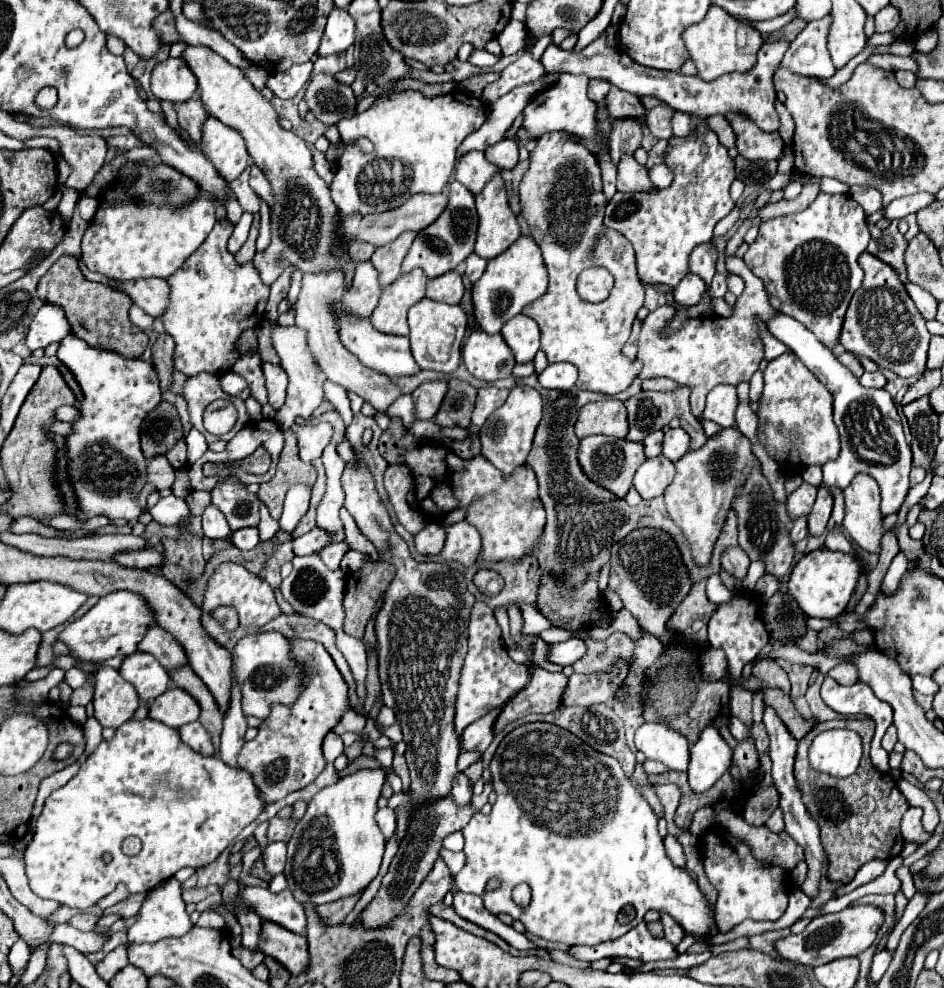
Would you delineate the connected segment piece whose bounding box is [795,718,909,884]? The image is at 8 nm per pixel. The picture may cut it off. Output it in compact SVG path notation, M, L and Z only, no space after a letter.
M871 718L863 720L831 720L825 722L831 728L849 728L857 734L865 734L865 754L861 758L859 768L849 778L833 778L825 772L817 772L809 766L807 750L809 740L815 736L809 732L803 740L799 740L799 750L795 758L795 778L799 790L803 794L803 802L813 816L813 820L821 828L821 840L825 852L829 854L829 870L827 878L831 882L847 884L855 878L857 870L869 860L891 860L903 850L903 836L899 830L901 816L907 812L909 802L899 792L895 780L889 774L881 774L869 760L869 744L875 734L875 726Z

